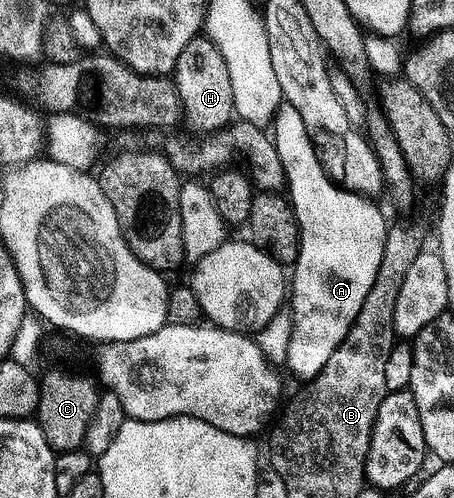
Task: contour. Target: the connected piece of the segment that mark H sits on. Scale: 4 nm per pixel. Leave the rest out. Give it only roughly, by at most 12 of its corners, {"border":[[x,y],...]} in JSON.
{"border":[[207,37],[174,72],[183,122],[196,137],[236,115],[226,57]]}

